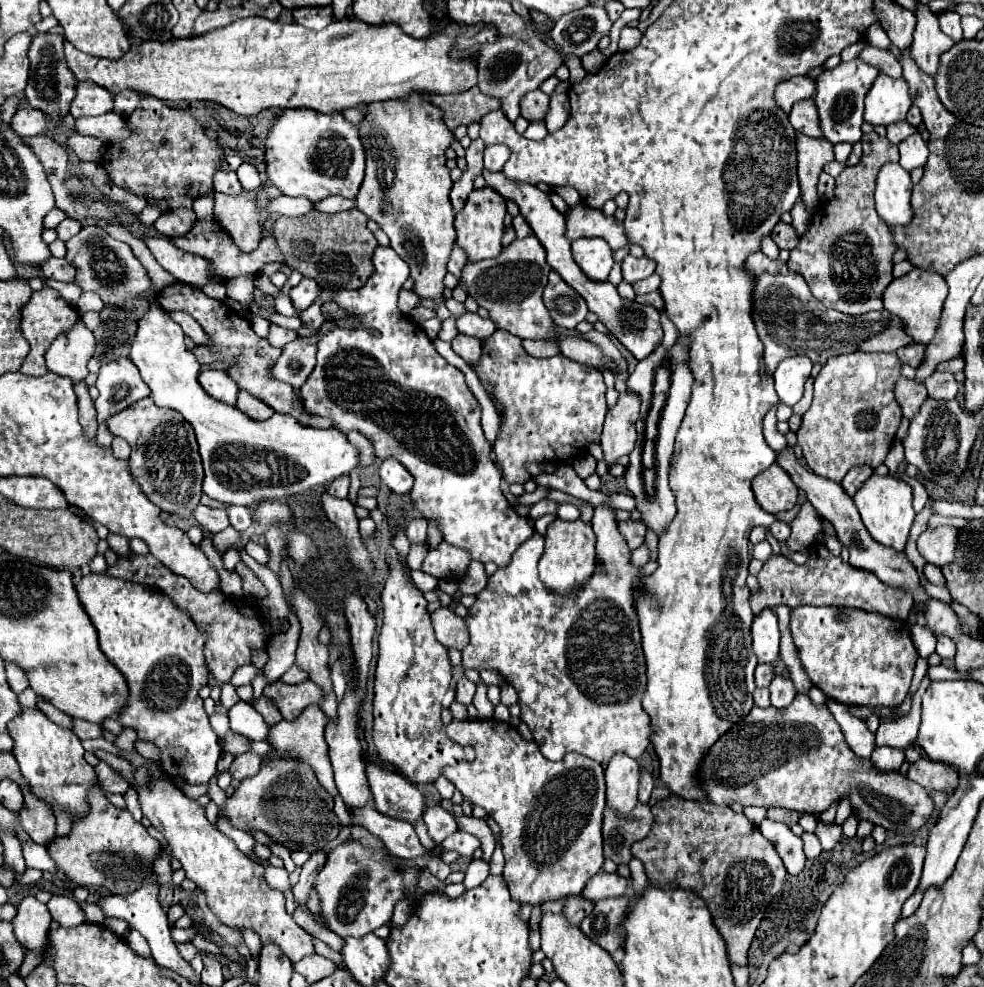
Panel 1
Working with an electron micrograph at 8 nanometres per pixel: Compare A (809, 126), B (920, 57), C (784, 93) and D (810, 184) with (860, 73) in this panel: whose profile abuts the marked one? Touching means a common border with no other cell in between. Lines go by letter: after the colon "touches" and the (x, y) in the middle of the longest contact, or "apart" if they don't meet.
A: touches (818, 117)
B: apart
C: touches (815, 88)
D: touches (828, 140)

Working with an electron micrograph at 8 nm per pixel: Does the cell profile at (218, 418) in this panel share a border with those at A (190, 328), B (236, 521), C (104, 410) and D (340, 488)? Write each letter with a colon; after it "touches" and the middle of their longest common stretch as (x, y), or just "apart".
A: touches (177, 323)
B: touches (239, 504)
C: touches (140, 374)
D: touches (335, 478)

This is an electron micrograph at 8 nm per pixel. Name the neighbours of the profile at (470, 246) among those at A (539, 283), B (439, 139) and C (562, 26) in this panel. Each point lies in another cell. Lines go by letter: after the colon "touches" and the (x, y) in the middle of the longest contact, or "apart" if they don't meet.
A: touches (486, 258)
B: touches (455, 228)
C: apart

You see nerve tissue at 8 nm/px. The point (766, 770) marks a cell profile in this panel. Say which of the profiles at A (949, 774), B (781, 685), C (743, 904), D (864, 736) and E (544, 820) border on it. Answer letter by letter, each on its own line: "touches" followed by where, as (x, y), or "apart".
A: touches (917, 783)
B: touches (784, 706)
C: touches (717, 804)
D: touches (844, 734)
E: apart

